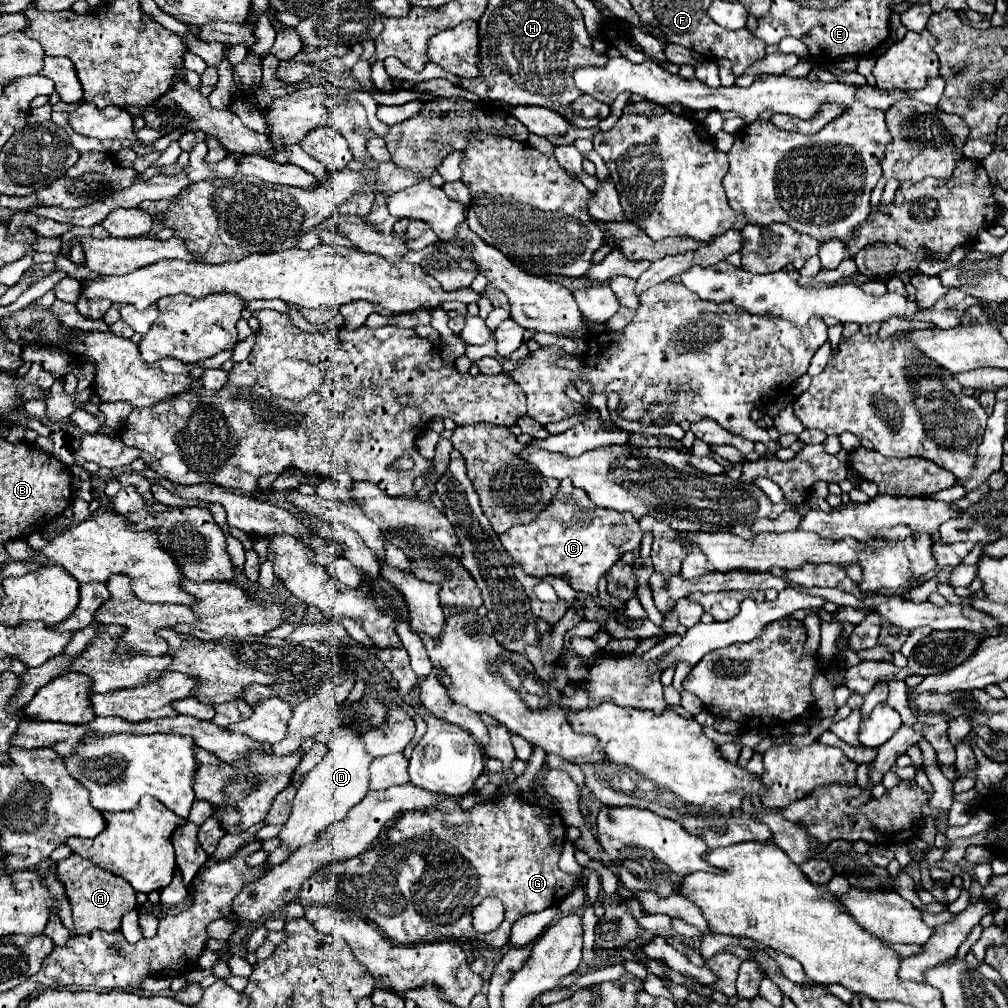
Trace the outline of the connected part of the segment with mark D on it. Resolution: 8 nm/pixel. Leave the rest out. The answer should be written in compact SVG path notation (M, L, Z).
M338 728L336 734L332 734L332 738L328 740L328 752L322 758L322 762L316 764L306 774L302 786L294 796L292 814L278 834L278 838L290 846L290 852L296 852L300 846L316 840L322 830L342 820L348 814L348 810L368 794L370 790L368 766L374 756L370 756L366 750L354 748L364 748L360 734L352 728Z

